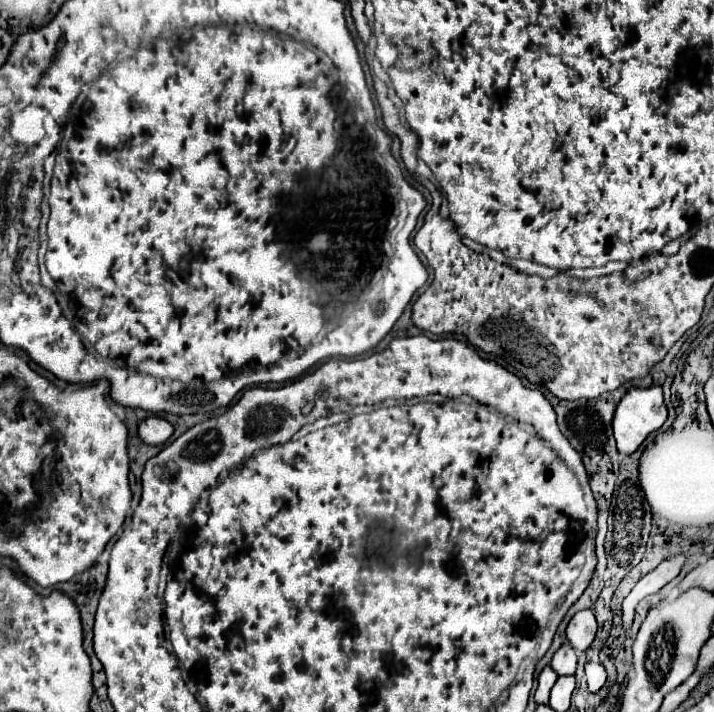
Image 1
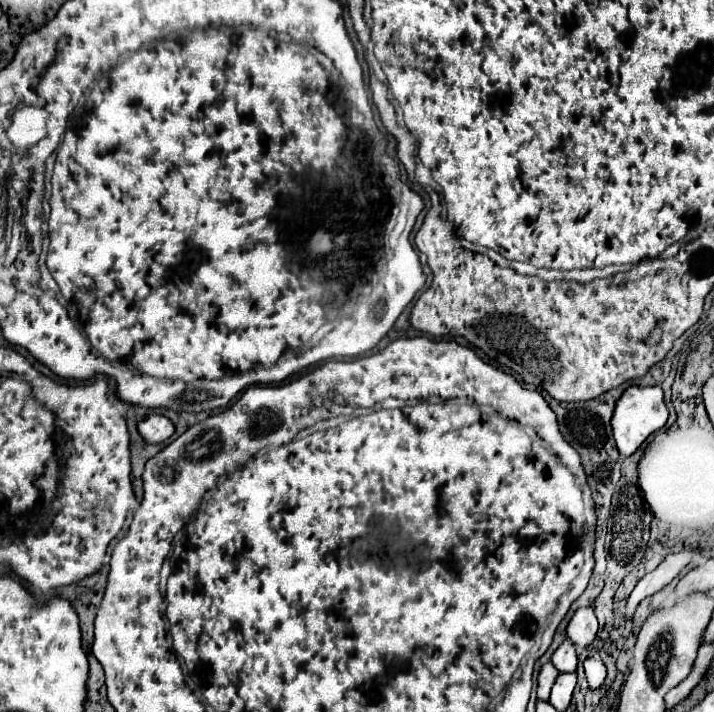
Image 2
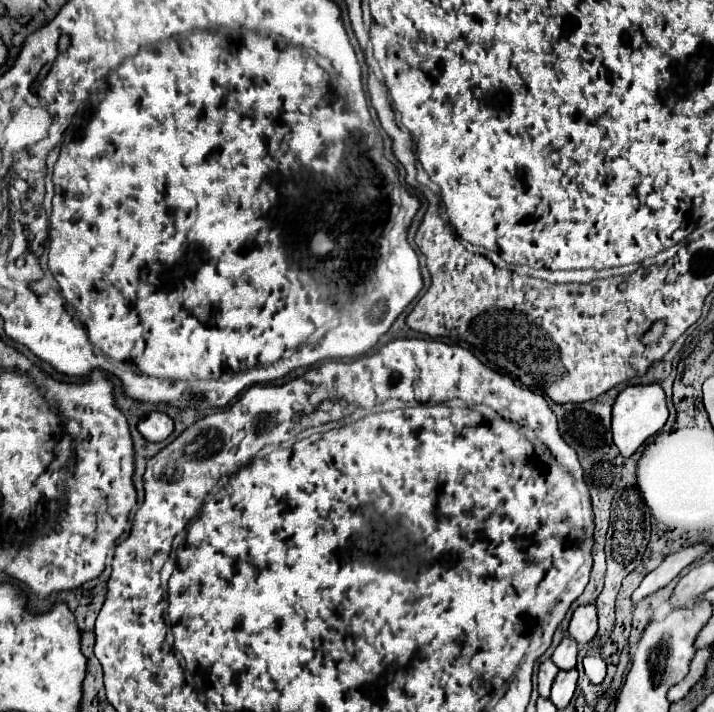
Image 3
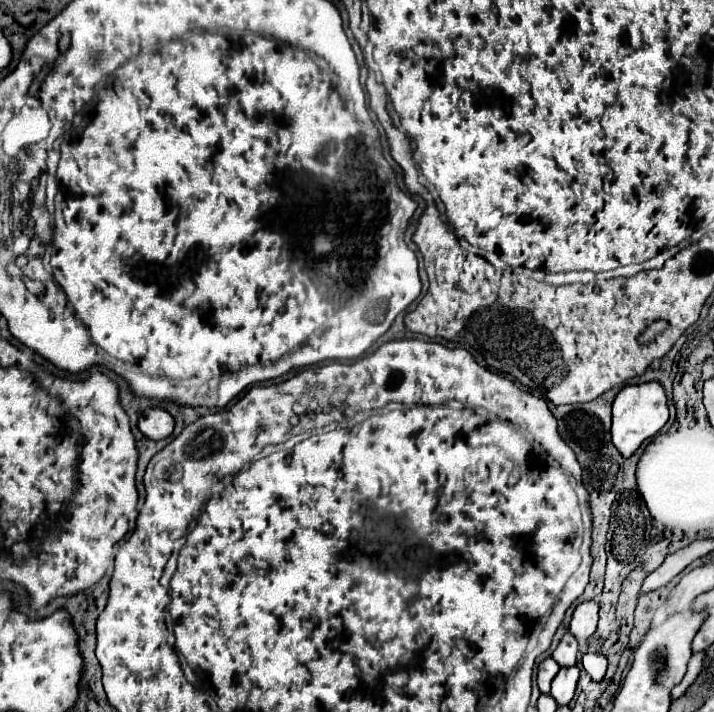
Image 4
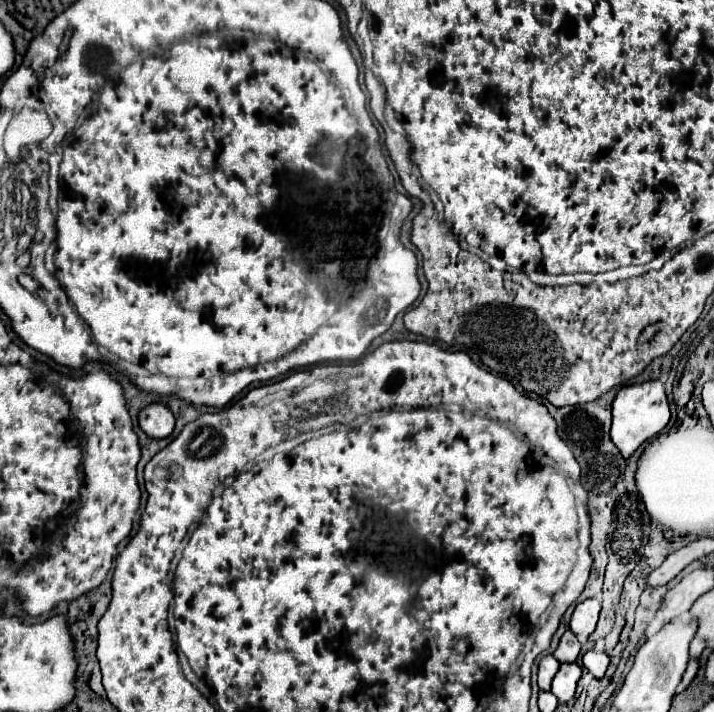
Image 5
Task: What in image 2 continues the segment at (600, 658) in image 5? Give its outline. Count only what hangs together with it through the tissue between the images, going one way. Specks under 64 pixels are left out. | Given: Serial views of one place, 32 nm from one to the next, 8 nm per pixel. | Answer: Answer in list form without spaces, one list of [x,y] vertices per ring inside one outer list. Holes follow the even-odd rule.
[[[586,658],[584,672],[586,672],[586,678],[588,678],[588,686],[592,690],[600,688],[604,684],[604,680],[606,680],[606,666],[596,658]]]

